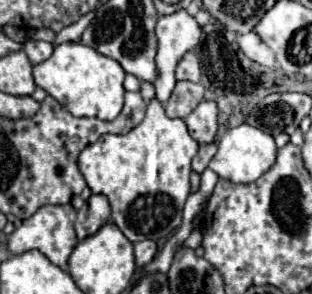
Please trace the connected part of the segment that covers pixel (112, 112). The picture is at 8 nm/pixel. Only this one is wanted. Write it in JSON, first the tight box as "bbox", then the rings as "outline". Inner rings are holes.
{"bbox":[34,43,124,121],"outline":[[[62,43],[54,47],[50,59],[34,67],[34,81],[40,89],[52,95],[62,107],[76,117],[100,117],[104,121],[116,119],[124,105],[124,69],[118,61],[100,55],[82,43]]]}

